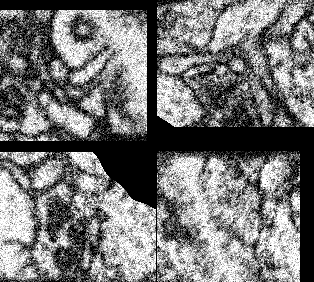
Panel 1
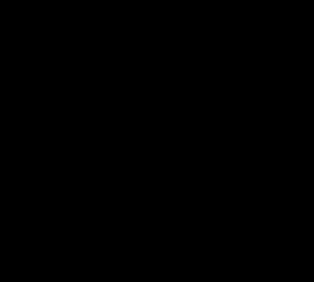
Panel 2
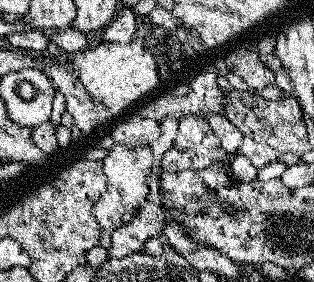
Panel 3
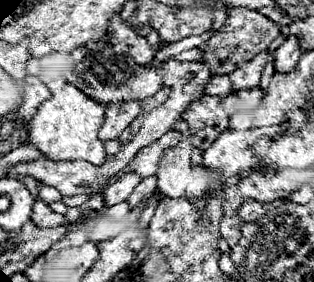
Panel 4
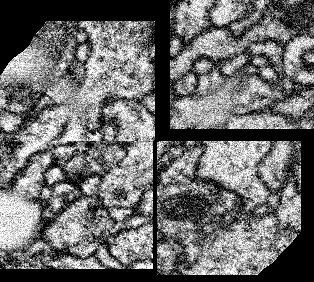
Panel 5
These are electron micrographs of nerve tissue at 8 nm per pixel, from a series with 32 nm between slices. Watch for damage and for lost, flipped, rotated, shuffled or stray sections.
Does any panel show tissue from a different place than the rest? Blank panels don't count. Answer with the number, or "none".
none

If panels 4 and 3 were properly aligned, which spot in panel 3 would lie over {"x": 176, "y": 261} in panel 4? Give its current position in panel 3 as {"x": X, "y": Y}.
{"x": 58, "y": 210}

